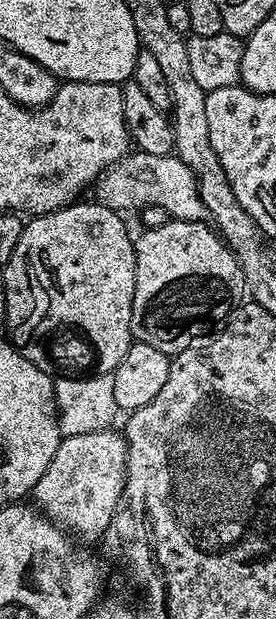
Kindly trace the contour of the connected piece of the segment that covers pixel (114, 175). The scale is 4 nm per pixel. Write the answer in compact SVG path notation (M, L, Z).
M139 150L129 151L118 162L114 162L99 177L95 185L95 203L104 204L121 214L127 208L136 207L141 210L150 206L162 206L173 220L204 220L206 209L200 197L200 187L196 185L194 174L186 162L182 162L174 154L146 154Z

